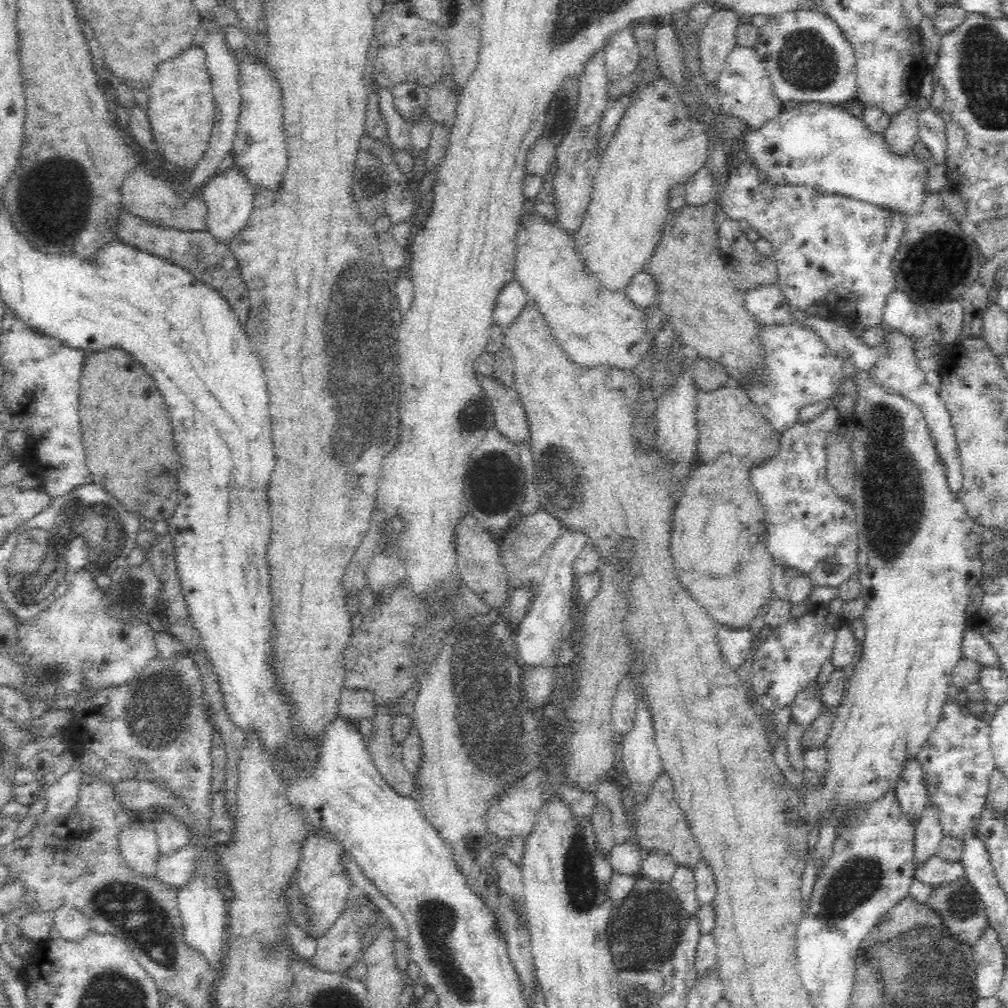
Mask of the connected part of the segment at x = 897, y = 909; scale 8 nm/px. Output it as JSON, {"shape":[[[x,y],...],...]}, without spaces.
{"shape":[[[905,896],[881,915],[869,932],[870,938],[876,938],[876,942],[890,940],[900,932],[906,932],[918,924],[930,924],[930,922],[936,928],[944,928],[945,919],[939,908]]]}

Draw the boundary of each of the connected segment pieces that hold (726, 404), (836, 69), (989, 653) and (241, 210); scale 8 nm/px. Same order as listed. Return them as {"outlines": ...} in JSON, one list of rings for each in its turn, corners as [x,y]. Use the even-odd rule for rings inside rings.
{"outlines":[[[[729,383],[721,389],[702,390],[699,402],[700,418],[694,456],[700,456],[700,462],[712,462],[719,454],[731,452],[740,457],[740,465],[751,474],[758,466],[766,466],[780,451],[781,431],[770,426],[760,406],[744,388]]],[[[806,11],[770,15],[758,30],[753,49],[764,64],[768,76],[771,76],[777,95],[784,101],[832,100],[846,103],[857,96],[858,73],[854,53],[844,33],[831,17]]],[[[965,627],[963,638],[963,654],[982,662],[984,666],[993,669],[1002,669],[1003,662],[998,649],[988,642],[979,628]]],[[[234,159],[232,166],[205,182],[200,196],[207,204],[207,229],[226,241],[248,222],[254,208],[255,185],[247,175],[247,166]]]]}

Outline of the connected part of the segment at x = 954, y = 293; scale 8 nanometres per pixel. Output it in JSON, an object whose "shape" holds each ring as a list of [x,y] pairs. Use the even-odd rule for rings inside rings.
{"shape":[[[937,192],[927,196],[922,214],[905,219],[907,231],[895,256],[897,290],[930,310],[962,298],[988,259],[976,239],[962,231],[960,221],[947,211]]]}

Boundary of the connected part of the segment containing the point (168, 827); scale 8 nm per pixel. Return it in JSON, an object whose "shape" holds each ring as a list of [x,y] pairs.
{"shape":[[[158,810],[161,815],[156,821],[157,837],[161,848],[161,854],[164,857],[173,857],[183,848],[192,845],[191,838],[187,829],[184,828],[172,815],[165,811]]]}

